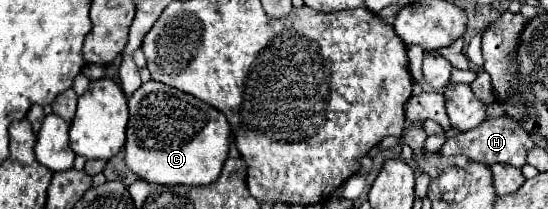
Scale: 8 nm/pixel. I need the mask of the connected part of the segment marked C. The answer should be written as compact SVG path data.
M157 81L143 83L129 97L125 165L155 185L211 185L229 155L231 129L221 111Z

